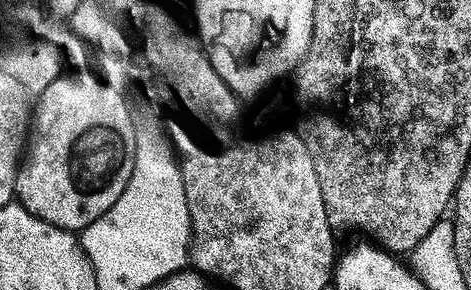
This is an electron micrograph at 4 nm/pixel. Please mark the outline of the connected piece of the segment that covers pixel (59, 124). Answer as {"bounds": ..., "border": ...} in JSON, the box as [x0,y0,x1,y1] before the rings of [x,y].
{"bounds":[16,72,136,234],"border":[[[88,72],[81,76],[64,74],[38,96],[26,155],[16,183],[16,200],[26,211],[50,226],[77,234],[98,222],[98,218],[122,198],[122,190],[130,186],[134,174],[136,117],[133,105],[117,85],[96,76]]]}

